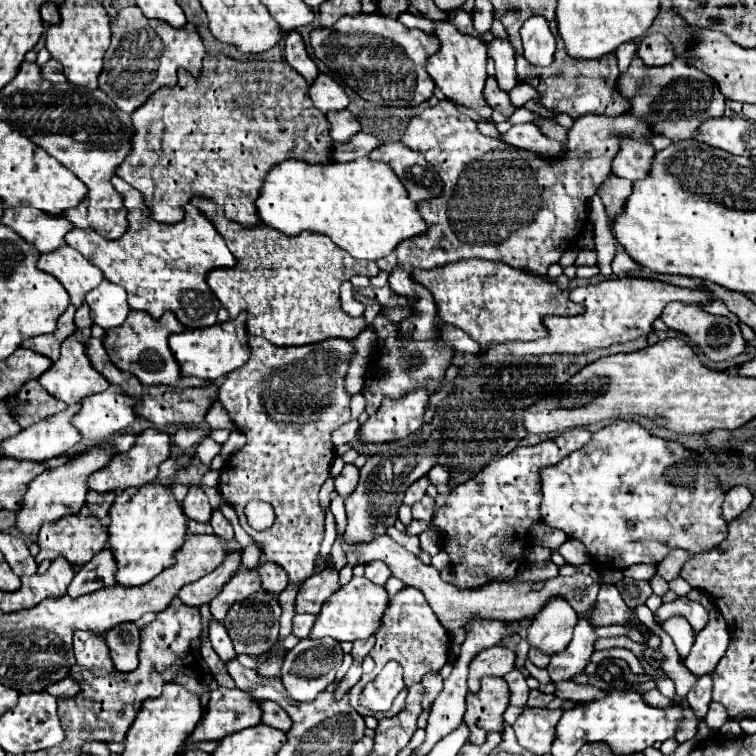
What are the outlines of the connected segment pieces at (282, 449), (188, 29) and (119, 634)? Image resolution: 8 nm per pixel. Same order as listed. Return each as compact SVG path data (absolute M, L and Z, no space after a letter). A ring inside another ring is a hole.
M249 337L249 361L243 367L231 371L219 389L219 401L225 405L235 427L247 437L245 447L229 455L229 459L225 461L219 477L219 491L223 499L231 503L233 509L237 511L241 527L257 543L263 545L263 559L281 565L289 575L289 583L303 583L313 575L315 557L323 541L325 515L319 505L319 489L323 481L329 477L329 469L335 455L331 435L337 427L351 421L351 413L349 413L351 397L345 391L349 361L355 357L355 347L351 343L353 341L333 337L311 345L277 347L265 341L263 337ZM251 499L261 499L273 505L275 523L269 529L255 531L247 523L245 505Z
M125 7L111 19L111 45L99 75L99 89L107 93L121 111L131 113L159 87L173 87L179 67L187 69L193 77L199 75L203 57L203 41L191 23L175 29L165 21L143 17L139 7Z
M123 623L115 629L109 629L105 633L105 641L111 651L111 659L115 669L135 669L137 667L137 655L139 655L139 643L141 643L141 629L135 623Z

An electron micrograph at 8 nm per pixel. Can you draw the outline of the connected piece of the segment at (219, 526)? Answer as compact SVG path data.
M215 509L213 511L213 515L211 515L211 527L213 527L213 531L215 531L215 535L219 535L219 537L225 537L225 539L231 539L233 537L233 525L229 523L229 519L219 511L219 509Z

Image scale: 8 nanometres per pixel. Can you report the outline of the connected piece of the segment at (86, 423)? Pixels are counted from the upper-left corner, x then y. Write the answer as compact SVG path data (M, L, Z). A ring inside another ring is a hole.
M109 385L107 391L85 397L71 423L83 439L105 441L135 419L133 405L135 399L125 395L117 385Z

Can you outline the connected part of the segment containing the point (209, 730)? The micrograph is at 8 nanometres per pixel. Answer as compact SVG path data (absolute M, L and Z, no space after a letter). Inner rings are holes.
M219 687L211 691L207 711L201 721L189 733L183 747L193 747L203 741L221 741L223 737L237 733L245 727L261 723L261 709L255 697L247 697L239 689Z

